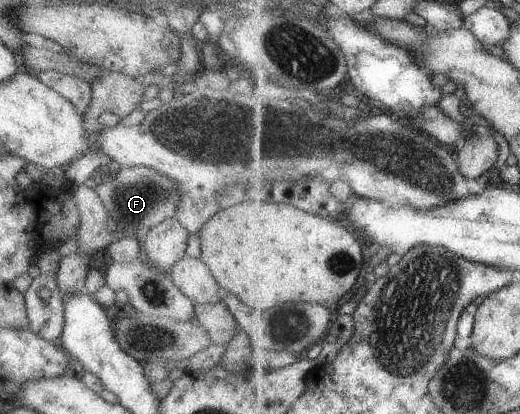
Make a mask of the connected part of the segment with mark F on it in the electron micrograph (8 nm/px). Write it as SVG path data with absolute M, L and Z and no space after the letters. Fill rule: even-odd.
M136 165L132 167L112 167L95 187L100 203L106 210L107 217L116 221L116 239L129 237L142 244L146 234L154 225L165 219L175 219L176 207L180 205L180 193L174 181L166 175Z

